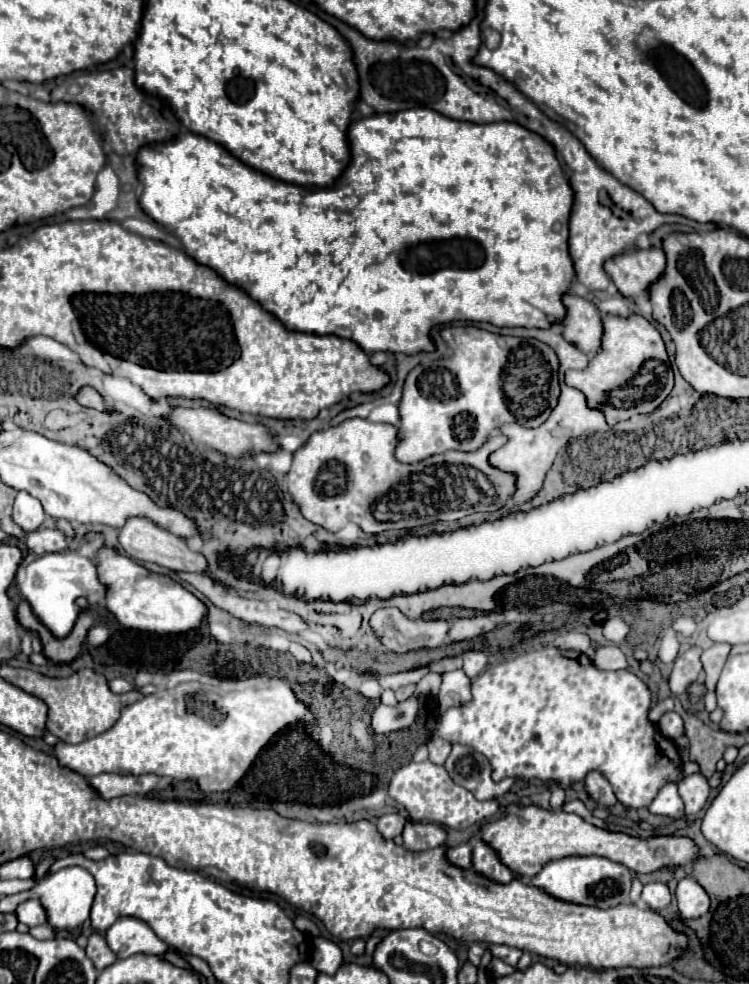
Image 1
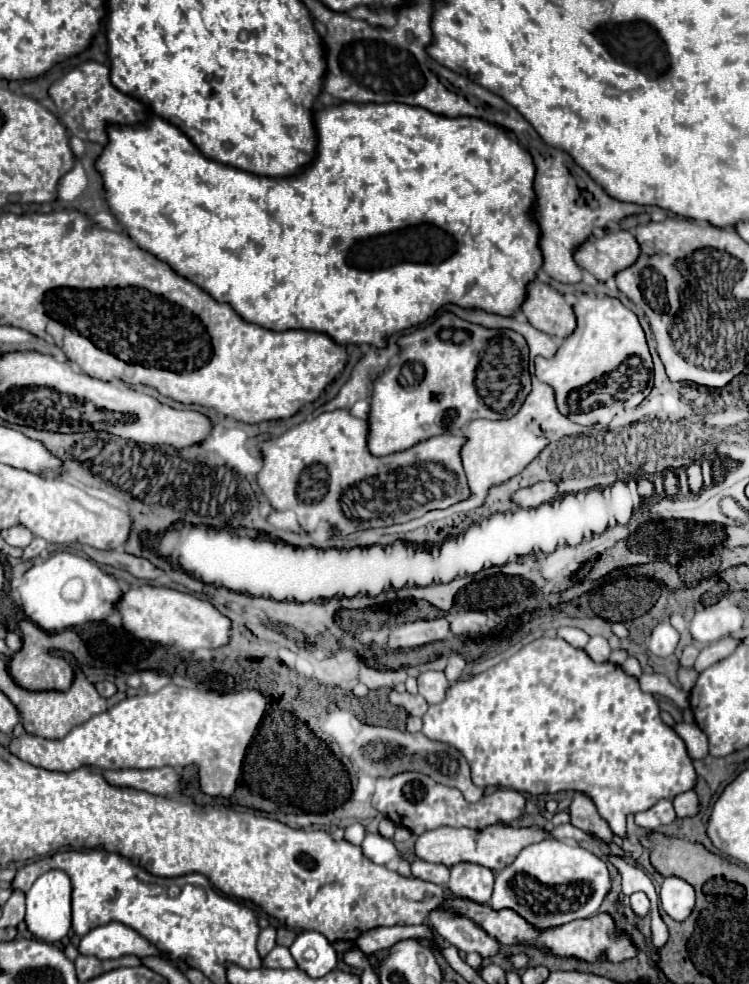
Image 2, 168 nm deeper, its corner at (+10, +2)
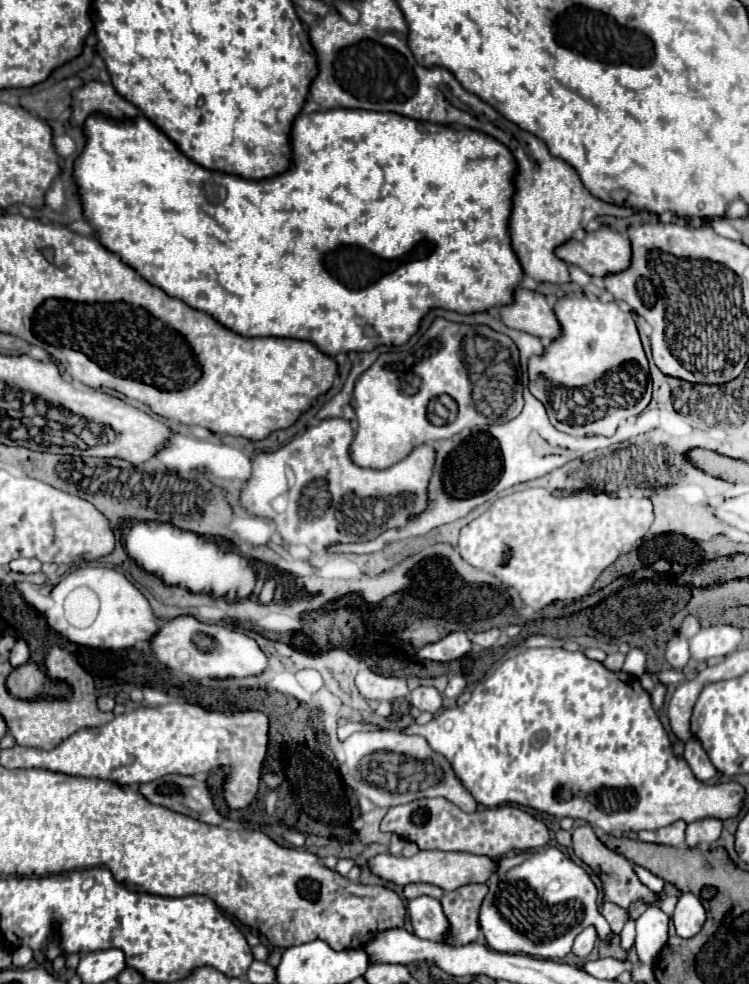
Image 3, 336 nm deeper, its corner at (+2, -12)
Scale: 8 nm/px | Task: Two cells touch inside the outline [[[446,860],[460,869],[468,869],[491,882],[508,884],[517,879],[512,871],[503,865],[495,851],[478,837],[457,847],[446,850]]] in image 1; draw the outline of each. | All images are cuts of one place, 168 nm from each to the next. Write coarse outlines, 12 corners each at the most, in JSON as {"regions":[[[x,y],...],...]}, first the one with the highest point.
{"regions":[[[485,841],[470,842],[471,871],[494,883],[517,879]],[[471,842],[446,850],[446,860],[460,869],[472,866]]]}

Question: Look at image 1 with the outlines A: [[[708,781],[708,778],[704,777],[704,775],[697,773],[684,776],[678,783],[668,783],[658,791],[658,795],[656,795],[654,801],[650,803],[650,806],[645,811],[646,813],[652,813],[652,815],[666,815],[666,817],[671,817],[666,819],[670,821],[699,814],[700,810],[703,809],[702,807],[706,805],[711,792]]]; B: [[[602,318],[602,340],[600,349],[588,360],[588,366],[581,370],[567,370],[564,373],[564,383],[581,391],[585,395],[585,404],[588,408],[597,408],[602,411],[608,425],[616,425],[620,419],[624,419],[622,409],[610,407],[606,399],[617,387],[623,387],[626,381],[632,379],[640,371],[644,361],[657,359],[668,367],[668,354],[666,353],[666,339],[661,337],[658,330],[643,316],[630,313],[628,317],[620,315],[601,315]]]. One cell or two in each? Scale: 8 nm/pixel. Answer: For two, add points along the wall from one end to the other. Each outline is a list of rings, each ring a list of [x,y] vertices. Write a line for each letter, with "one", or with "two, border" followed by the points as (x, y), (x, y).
A: two, border (677, 783), (677, 792), (683, 803), (686, 816)
B: one

